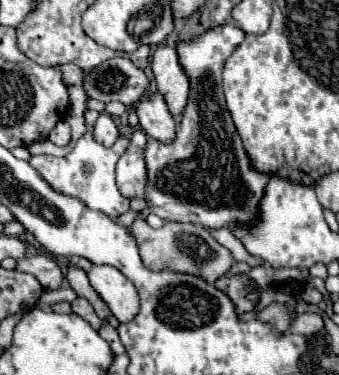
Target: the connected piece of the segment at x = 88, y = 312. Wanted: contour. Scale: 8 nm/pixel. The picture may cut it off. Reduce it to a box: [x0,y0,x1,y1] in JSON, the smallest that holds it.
[71,298,103,330]

